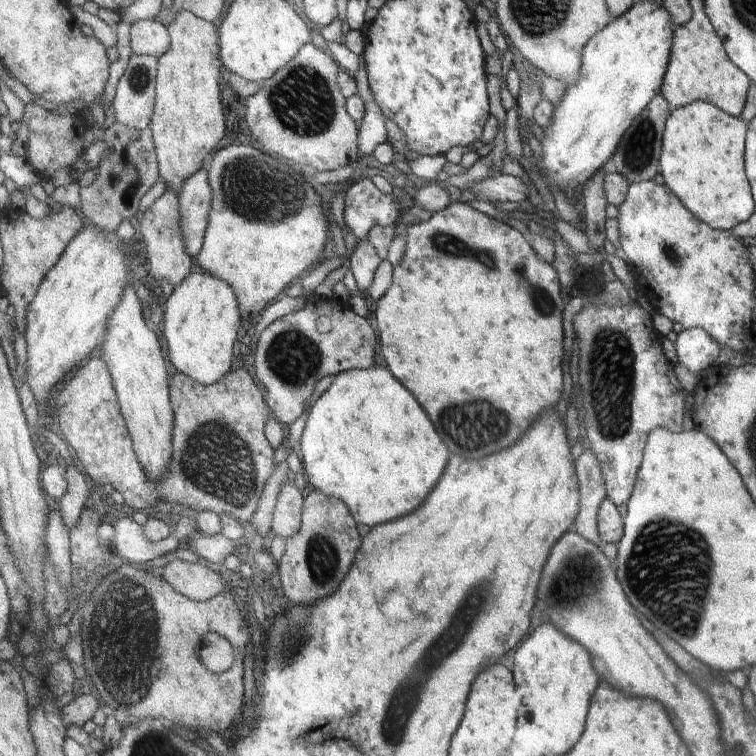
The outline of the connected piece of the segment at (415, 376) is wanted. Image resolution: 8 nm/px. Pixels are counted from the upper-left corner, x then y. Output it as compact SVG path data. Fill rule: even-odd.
M468 202L452 203L450 208L433 213L428 221L409 225L406 230L407 248L405 248L403 262L393 267L392 284L377 300L375 318L379 329L380 350L395 378L403 382L403 386L407 386L414 395L417 394L423 410L431 414L431 420L439 430L439 436L443 438L443 442L447 442L447 446L451 446L451 452L467 460L479 460L483 456L499 452L505 446L511 446L529 428L535 416L545 408L553 408L553 404L561 396L563 376L561 376L559 362L563 356L561 354L561 340L563 340L561 311L564 302L560 295L558 276L550 264L539 260L537 254L523 240L521 232L517 232L517 228L513 230L509 228L509 224L505 226L503 221L492 217L487 218L484 213L472 208ZM473 410L477 410L477 418L483 418L483 426L475 424Z

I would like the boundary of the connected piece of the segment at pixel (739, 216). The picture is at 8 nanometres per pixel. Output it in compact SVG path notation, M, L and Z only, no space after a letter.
M703 101L672 108L664 122L658 172L664 185L695 218L717 230L731 230L754 213L743 154L746 123Z

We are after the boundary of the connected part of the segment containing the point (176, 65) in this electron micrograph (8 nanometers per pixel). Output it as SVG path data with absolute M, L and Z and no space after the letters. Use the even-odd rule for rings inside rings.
M185 9L175 15L175 18L167 26L167 28L169 28L169 34L171 34L171 50L169 50L167 54L161 56L161 58L158 58L159 74L156 85L156 105L154 117L152 118L151 129L153 131L153 140L155 141L155 148L159 161L159 174L161 174L161 182L164 182L168 189L172 189L178 193L181 190L181 186L187 182L187 178L191 178L193 174L198 173L203 168L205 158L207 158L207 156L211 156L211 152L215 150L215 146L223 140L223 136L225 136L225 108L223 108L222 97L223 79L221 78L221 70L219 70L219 68L221 68L221 60L219 60L221 48L217 28L215 28L211 22L199 18L198 16L195 16L193 12L189 12L189 10Z

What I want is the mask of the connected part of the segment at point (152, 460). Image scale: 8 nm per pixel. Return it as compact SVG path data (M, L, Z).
M132 284L127 286L123 300L107 326L107 338L102 351L111 370L115 390L118 391L122 414L127 418L127 426L135 442L135 452L147 470L147 478L153 489L159 489L166 482L170 476L171 462L174 461L171 378L161 348L157 334L145 324L143 304L137 298L137 291Z

